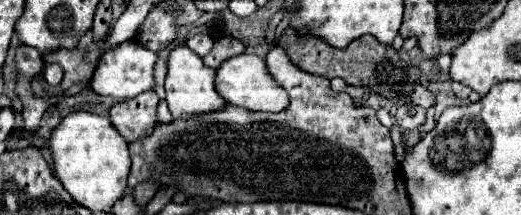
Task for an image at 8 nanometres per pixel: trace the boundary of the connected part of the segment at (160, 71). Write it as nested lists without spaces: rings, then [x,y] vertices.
[[[158,58],[155,64],[155,87],[153,90],[157,93],[160,100],[165,99],[166,93],[164,88],[165,76],[167,73],[166,61],[162,58]]]

